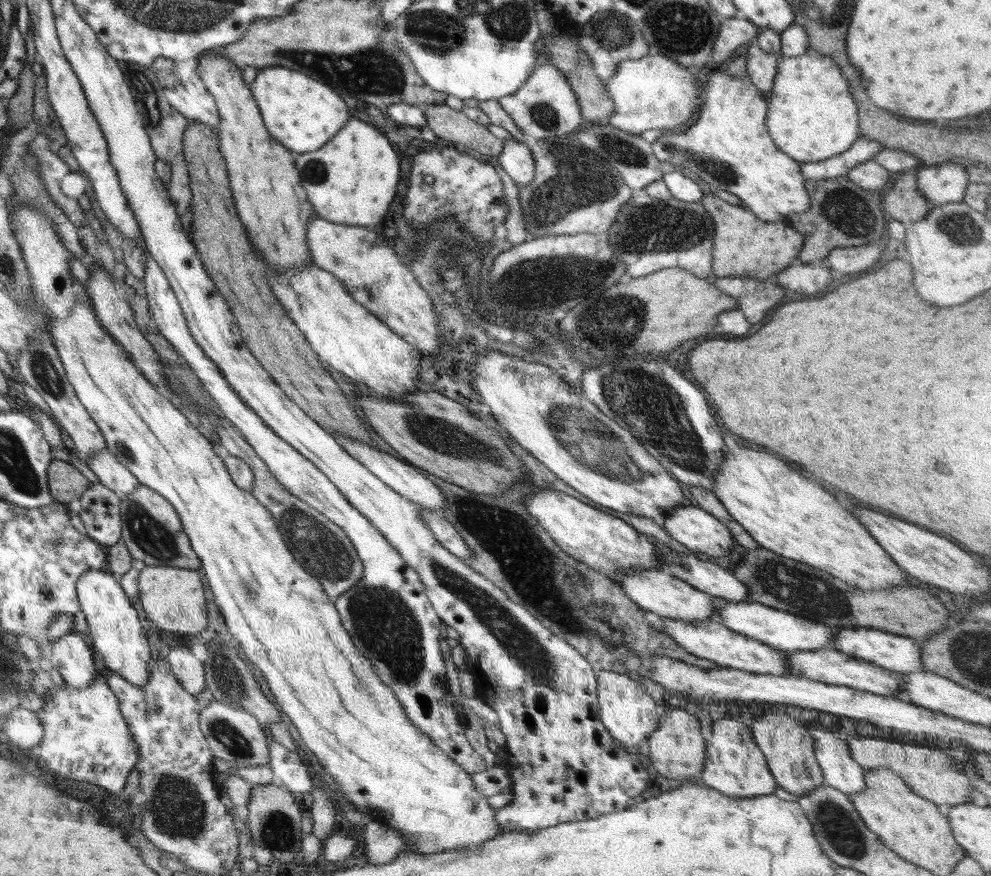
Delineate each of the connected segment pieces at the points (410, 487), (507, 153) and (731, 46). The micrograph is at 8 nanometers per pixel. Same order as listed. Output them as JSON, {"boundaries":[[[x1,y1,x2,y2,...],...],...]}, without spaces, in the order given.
{"boundaries":[[[333,432,332,436,334,436,336,442,338,442,348,454,358,459,358,462,361,462,374,476,377,476,384,482,386,486,389,486,392,490,398,492,398,494,406,497,415,505,419,504,419,506,427,508,428,510,440,510,440,508,446,504,446,498,442,496,442,491,434,482,424,477,422,471,415,468,412,464,396,459,396,457,378,448,374,448,365,442,346,438,343,434,339,434,339,432]],[[514,138,504,140,497,157,500,166,516,185,525,185,533,179,535,162,528,141,517,141]],[[740,15,723,19,716,37,711,60,722,66,729,57,736,56,735,50,750,41,754,42,758,27]]]}

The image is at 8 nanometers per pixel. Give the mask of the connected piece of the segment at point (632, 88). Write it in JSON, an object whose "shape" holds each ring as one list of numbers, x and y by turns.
{"shape":[[648,54,644,58,618,64,616,74,605,83,608,97,615,108,606,121,616,129,634,135,653,129,666,133,676,131,682,123,695,117,699,110,702,89,696,80,697,71,692,67,688,70,660,54]]}

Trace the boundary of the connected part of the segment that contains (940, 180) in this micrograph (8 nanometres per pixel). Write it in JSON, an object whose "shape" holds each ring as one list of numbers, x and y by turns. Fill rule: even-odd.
{"shape":[[959,160,915,170,917,192,934,206,963,202,969,178]]}

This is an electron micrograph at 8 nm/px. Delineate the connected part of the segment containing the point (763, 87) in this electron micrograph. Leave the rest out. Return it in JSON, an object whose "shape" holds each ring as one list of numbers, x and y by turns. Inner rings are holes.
{"shape":[[756,44,748,48,746,56,746,78,760,90,760,95,767,100,772,94,779,59,774,53,762,50]]}

